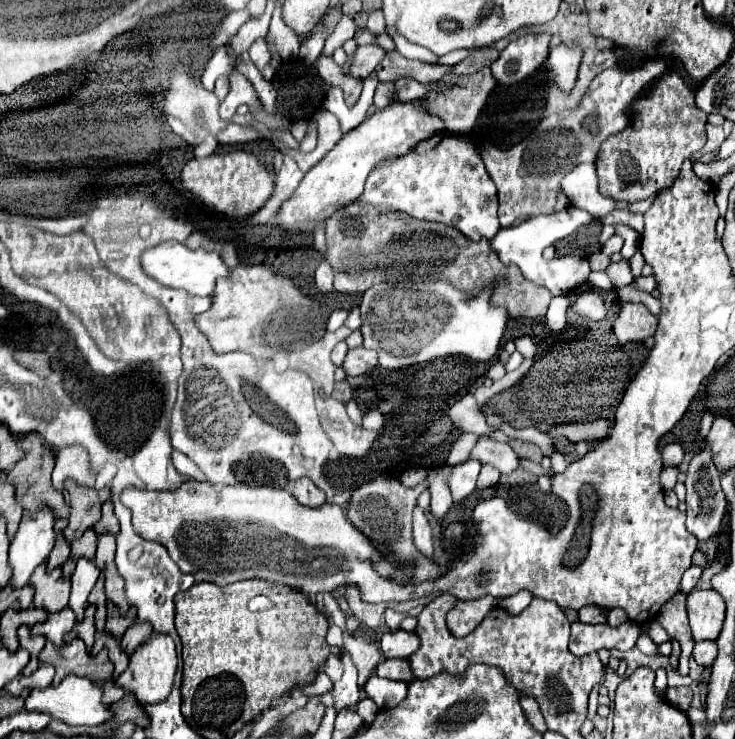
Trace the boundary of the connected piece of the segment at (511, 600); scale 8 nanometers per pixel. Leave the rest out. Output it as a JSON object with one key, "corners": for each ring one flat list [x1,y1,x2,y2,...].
{"corners":[[518,591,516,595,512,595,508,599,502,599,500,607,504,607,508,613,516,615,516,613,524,611,530,605,530,601,532,601,532,593,530,591]]}

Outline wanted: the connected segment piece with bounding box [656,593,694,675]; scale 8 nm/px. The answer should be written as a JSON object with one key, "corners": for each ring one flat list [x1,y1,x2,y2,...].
{"corners":[[676,593,670,601,666,601,660,607,660,613,658,613,656,621,666,629,666,633,672,639,676,639,682,645,678,669,680,669,682,675,686,675,688,673,688,659,692,657,692,649,694,649,694,637,692,637,688,613,686,613,686,595]]}

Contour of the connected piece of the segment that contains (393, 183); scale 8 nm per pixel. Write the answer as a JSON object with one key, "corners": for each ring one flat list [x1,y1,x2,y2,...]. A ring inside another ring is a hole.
{"corners":[[438,133,432,139,426,139,426,141,418,143,416,147,412,147,406,155,400,155,396,159,380,161,372,169,372,173,368,175,366,187,364,187,362,195,356,199,356,203,368,203,368,205,372,205,376,209,382,209,382,211,392,209,392,211,402,211,402,213,406,213,414,219,442,223,442,225,448,225,448,227,454,227,454,229,462,231,472,241,492,239,500,231,496,185,490,179,490,175,488,175,488,171,482,163,482,155,480,155,476,137,470,137,470,135],[444,141,450,141,452,145,448,149,444,149,442,147]]}

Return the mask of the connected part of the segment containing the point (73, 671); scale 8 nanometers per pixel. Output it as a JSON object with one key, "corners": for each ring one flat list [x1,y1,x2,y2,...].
{"corners":[[74,639,72,643,62,645,58,649,54,649,52,643,46,643,46,647,40,653,40,663,54,665,56,675,52,679,52,685,58,685,66,675,78,675,90,679,96,685,102,683,102,703,106,705,116,703,124,695,124,691,116,687,116,683,110,679,114,667,106,651,100,651,96,657,90,657,82,639]]}

